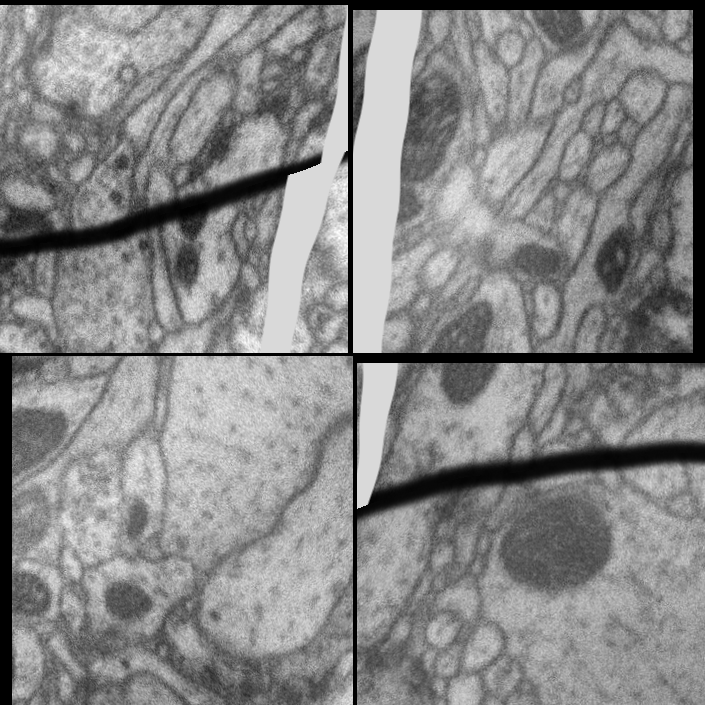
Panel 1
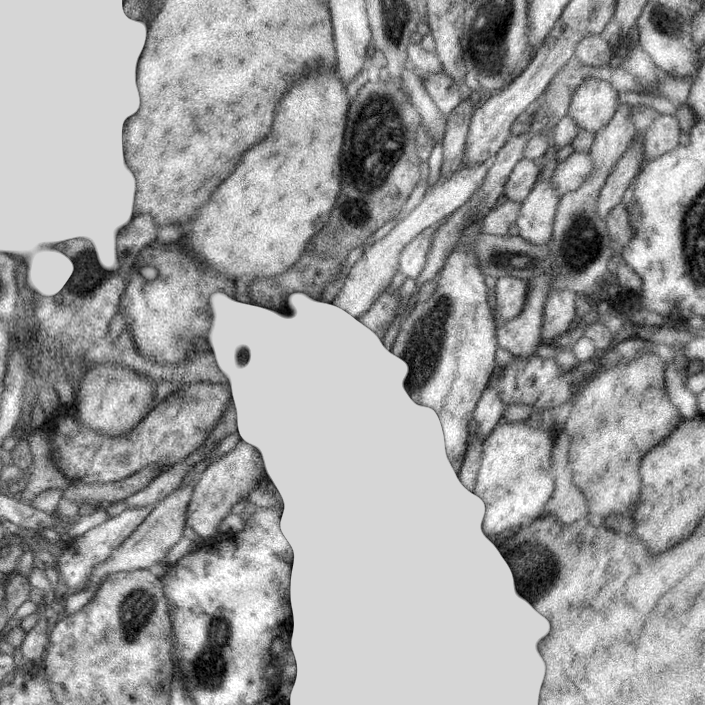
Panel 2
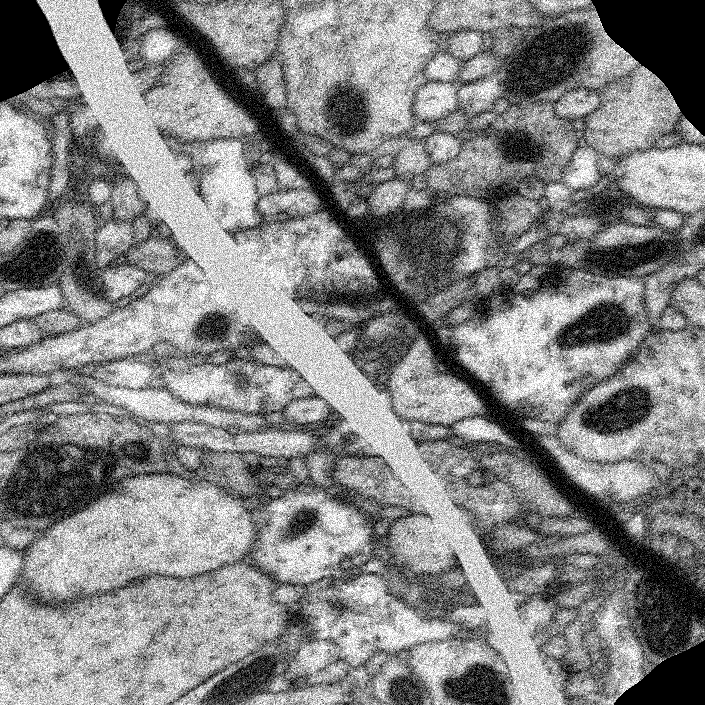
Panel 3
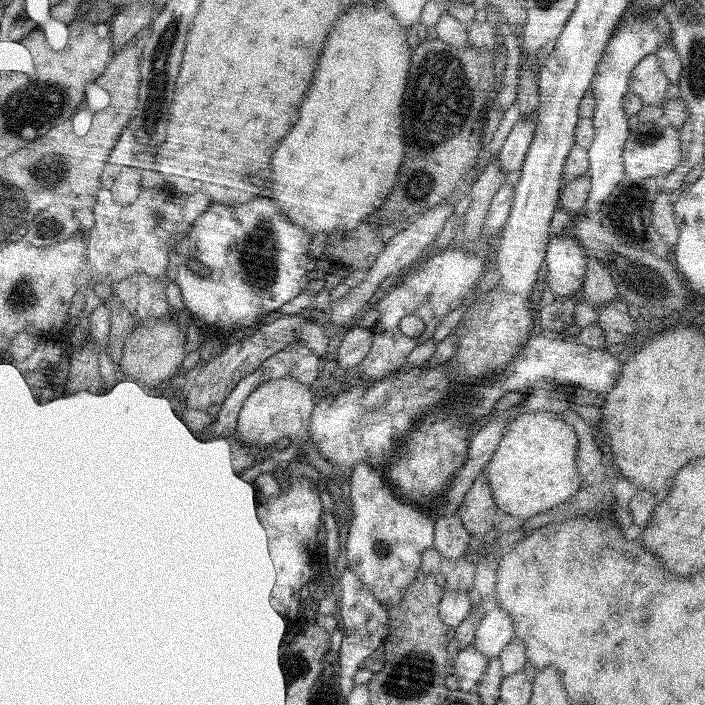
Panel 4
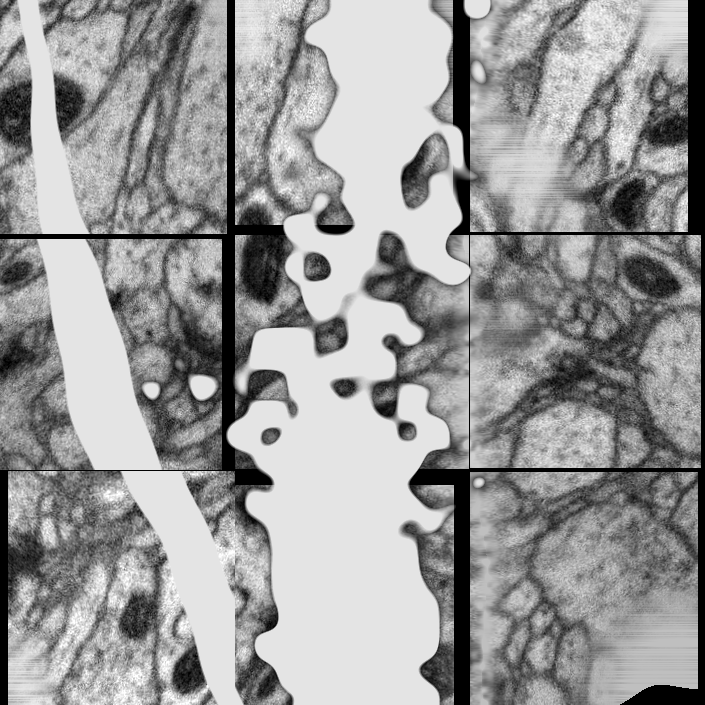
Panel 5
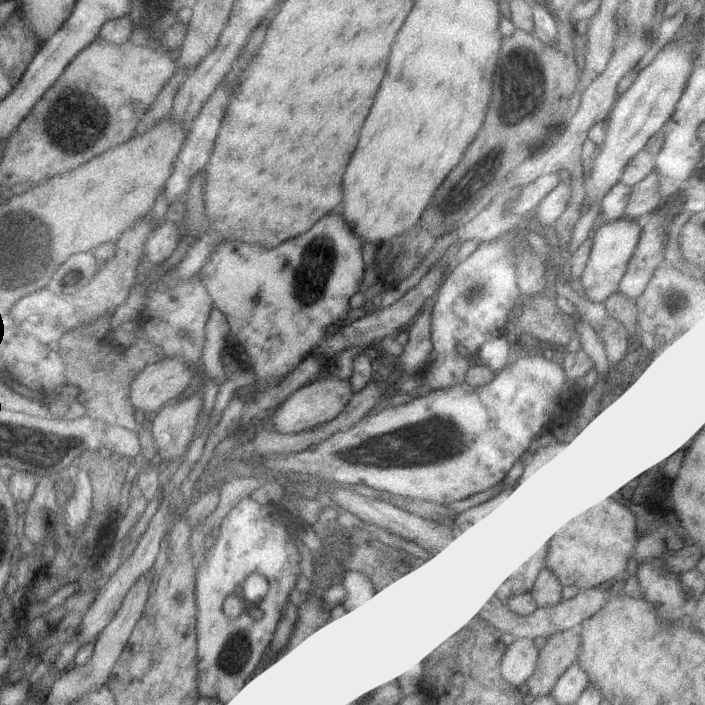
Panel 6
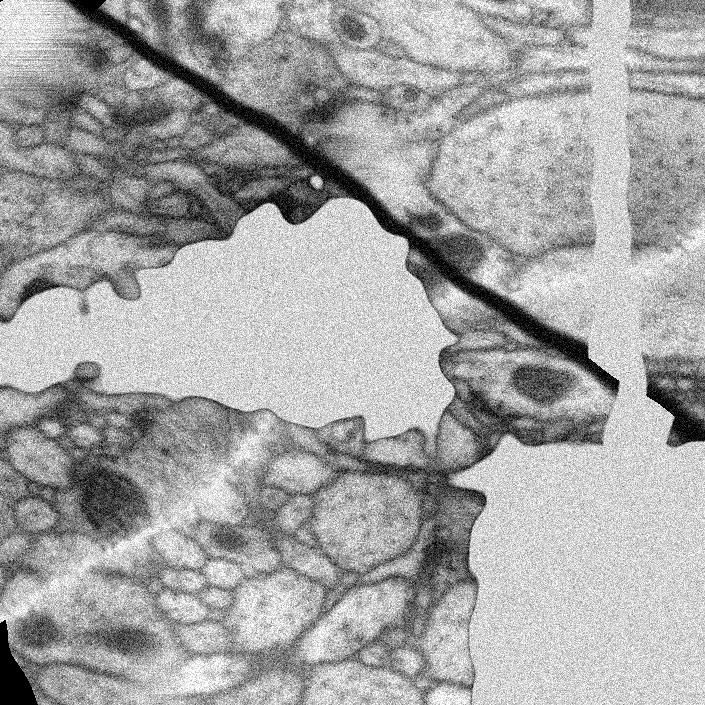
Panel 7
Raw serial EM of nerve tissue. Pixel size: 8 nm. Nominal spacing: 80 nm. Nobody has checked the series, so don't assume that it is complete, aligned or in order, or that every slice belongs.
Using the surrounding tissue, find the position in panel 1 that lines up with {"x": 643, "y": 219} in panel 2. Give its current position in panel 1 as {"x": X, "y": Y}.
{"x": 683, "y": 221}

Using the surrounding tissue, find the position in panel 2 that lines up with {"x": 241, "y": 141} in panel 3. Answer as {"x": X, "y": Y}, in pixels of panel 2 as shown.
{"x": 564, "y": 401}

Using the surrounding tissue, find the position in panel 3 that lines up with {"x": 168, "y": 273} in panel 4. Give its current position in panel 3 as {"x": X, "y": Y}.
{"x": 367, "y": 576}

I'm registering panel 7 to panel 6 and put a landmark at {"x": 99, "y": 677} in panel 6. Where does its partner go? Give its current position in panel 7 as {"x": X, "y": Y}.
{"x": 10, "y": 160}

